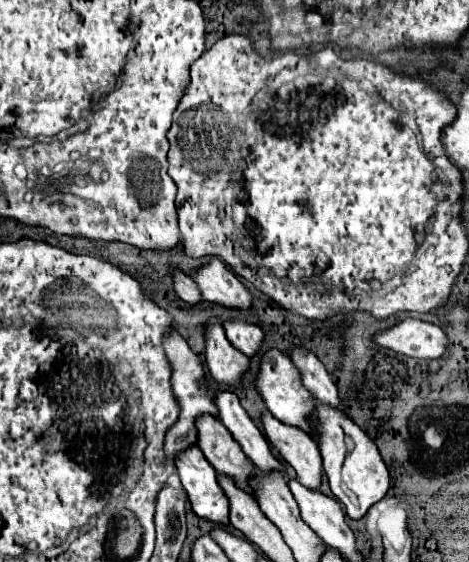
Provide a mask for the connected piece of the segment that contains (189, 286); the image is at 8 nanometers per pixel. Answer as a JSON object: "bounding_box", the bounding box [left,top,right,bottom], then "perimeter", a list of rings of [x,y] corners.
{"bounding_box":[171,269,201,305],"perimeter":[[[175,269],[171,277],[173,277],[175,293],[177,293],[183,301],[187,301],[189,305],[193,305],[193,303],[199,303],[199,301],[201,301],[201,293],[199,293],[199,289],[197,289],[195,281],[193,281],[189,275],[185,275],[181,269]]]}

